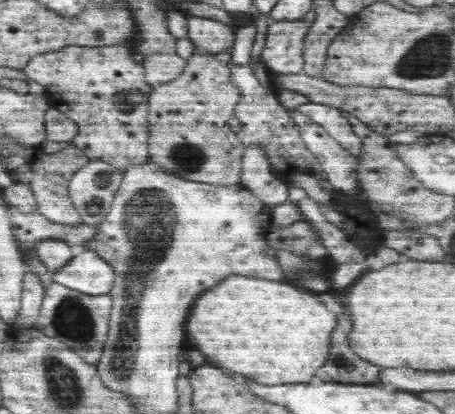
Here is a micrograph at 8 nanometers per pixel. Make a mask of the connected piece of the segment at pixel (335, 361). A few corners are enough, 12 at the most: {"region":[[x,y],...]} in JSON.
{"region":[[337,316],[321,370],[332,382],[375,383],[383,366],[347,344],[351,320]]}

